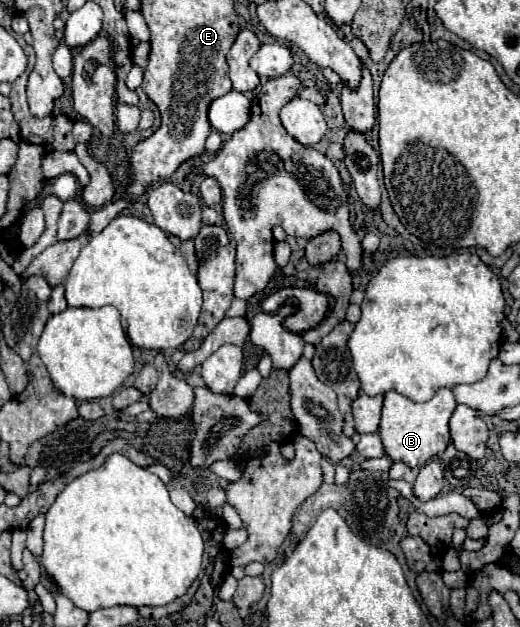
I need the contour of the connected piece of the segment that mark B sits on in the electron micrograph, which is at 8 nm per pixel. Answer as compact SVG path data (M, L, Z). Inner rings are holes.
M440 388L432 400L418 404L410 398L402 396L400 392L386 392L384 394L384 408L382 408L382 422L378 434L382 436L382 444L386 454L394 462L404 462L410 468L418 468L426 464L430 458L444 454L446 446L450 444L450 416L456 408L456 398L450 388Z

